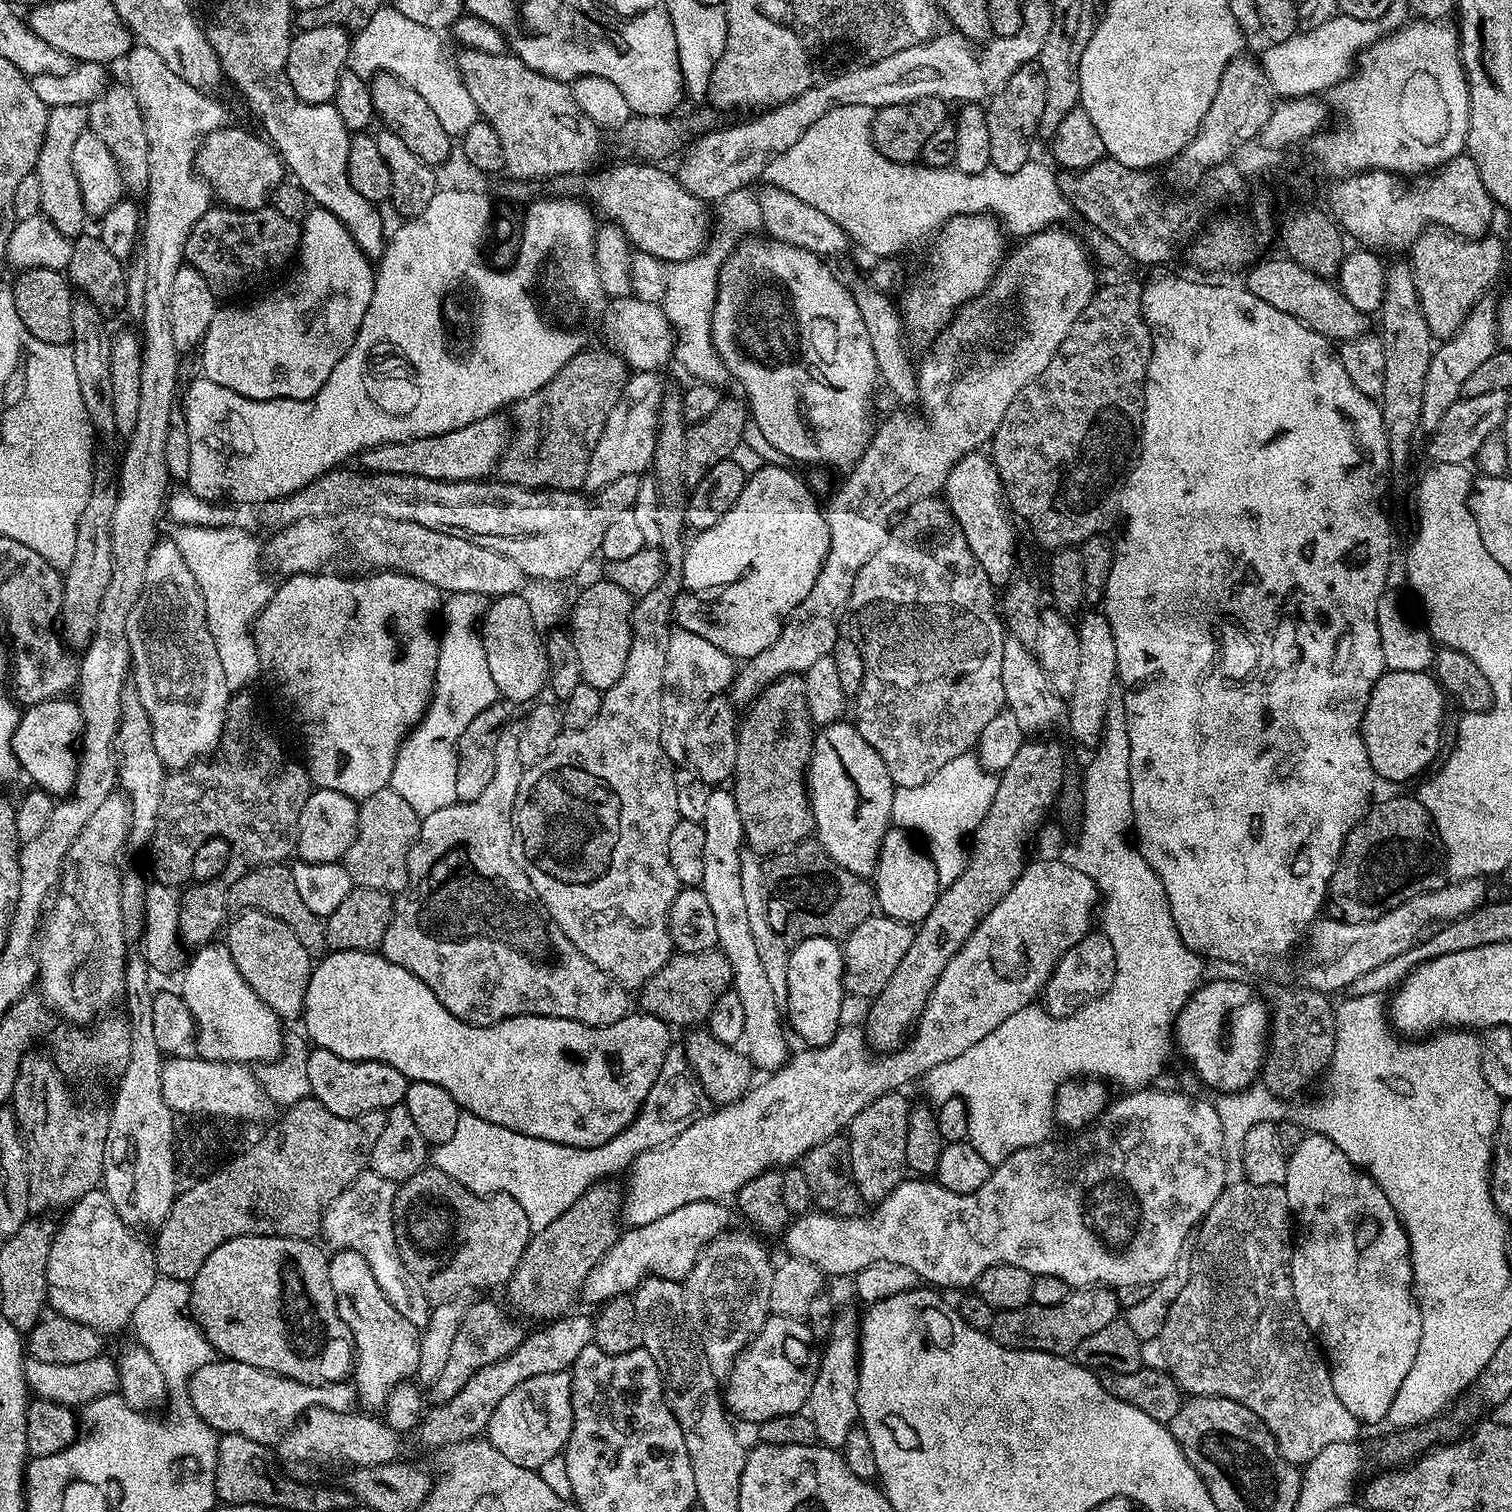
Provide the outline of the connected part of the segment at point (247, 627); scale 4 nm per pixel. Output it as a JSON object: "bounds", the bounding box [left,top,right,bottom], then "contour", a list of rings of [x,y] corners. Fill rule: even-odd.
{"bounds":[170,523,274,690],"contour":[[[188,523],[180,524],[176,528],[176,533],[171,533],[170,539],[178,546],[178,550],[182,554],[183,561],[186,562],[186,566],[190,568],[190,574],[194,574],[194,582],[198,582],[198,586],[202,590],[202,598],[206,602],[206,622],[208,623],[208,629],[210,634],[214,638],[214,646],[218,650],[218,662],[222,662],[222,674],[226,674],[226,682],[229,689],[232,690],[244,690],[248,683],[255,678],[256,675],[261,675],[262,669],[260,666],[260,659],[258,658],[258,650],[256,649],[256,643],[252,637],[253,625],[256,623],[257,616],[260,615],[262,609],[267,606],[269,598],[272,597],[274,591],[274,584],[264,577],[264,572],[260,569],[260,560],[262,564],[262,544],[259,544],[254,537],[248,532],[243,532],[240,528],[207,528],[207,523]]]}

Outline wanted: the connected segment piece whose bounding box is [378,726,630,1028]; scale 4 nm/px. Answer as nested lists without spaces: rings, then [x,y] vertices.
[[[512,726],[505,727],[501,732],[498,738],[498,750],[494,750],[494,778],[490,778],[490,786],[486,786],[482,798],[474,802],[455,802],[419,821],[418,831],[412,841],[412,849],[408,851],[408,884],[395,897],[392,915],[388,917],[388,925],[384,931],[384,937],[378,942],[378,948],[386,959],[394,962],[394,966],[402,966],[402,970],[410,970],[414,978],[430,986],[434,998],[438,998],[438,1002],[442,1002],[442,1006],[450,1010],[454,1018],[467,1024],[477,1024],[479,1028],[485,1028],[511,1016],[553,1016],[577,1020],[588,1024],[591,1028],[601,1028],[629,1015],[629,993],[613,976],[594,966],[594,962],[590,962],[590,958],[586,958],[586,954],[582,954],[582,950],[578,950],[578,946],[574,946],[574,942],[570,942],[570,938],[562,934],[560,927],[544,913],[544,904],[538,898],[530,878],[526,878],[526,874],[512,857],[512,807],[514,798],[518,794],[518,786],[526,771],[522,758],[518,758],[519,741],[520,733],[515,727],[513,729]]]

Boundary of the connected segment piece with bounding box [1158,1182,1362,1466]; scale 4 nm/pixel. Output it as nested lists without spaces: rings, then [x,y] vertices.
[[[1249,1182],[1227,1185],[1223,1194],[1218,1198],[1218,1202],[1214,1202],[1212,1209],[1200,1221],[1198,1231],[1194,1236],[1194,1244],[1195,1240],[1196,1249],[1192,1252],[1188,1281],[1186,1279],[1183,1281],[1178,1298],[1174,1298],[1158,1337],[1158,1341],[1164,1348],[1167,1371],[1171,1372],[1177,1384],[1185,1393],[1193,1396],[1221,1396],[1246,1406],[1246,1410],[1254,1413],[1270,1430],[1270,1434],[1276,1439],[1280,1456],[1294,1465],[1309,1464],[1318,1454],[1322,1454],[1322,1450],[1326,1450],[1326,1446],[1330,1446],[1334,1442],[1353,1443],[1357,1439],[1356,1435],[1359,1434],[1360,1428],[1362,1429],[1361,1421],[1356,1420],[1354,1414],[1350,1414],[1350,1410],[1346,1410],[1346,1406],[1342,1406],[1338,1394],[1334,1394],[1334,1382],[1325,1353],[1316,1337],[1312,1335],[1312,1331],[1306,1326],[1306,1322],[1302,1322],[1294,1302],[1292,1293],[1294,1217],[1288,1205],[1286,1190],[1281,1185],[1254,1185]]]

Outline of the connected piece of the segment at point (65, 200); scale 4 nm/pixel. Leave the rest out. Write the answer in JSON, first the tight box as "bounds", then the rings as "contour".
{"bounds":[34,105,88,238],"contour":[[[85,105],[58,106],[48,110],[46,138],[42,138],[42,150],[34,169],[38,186],[42,190],[41,213],[64,236],[75,238],[85,231],[86,213],[78,180],[74,178],[74,162],[70,162],[78,137],[88,131],[88,109]]]}

